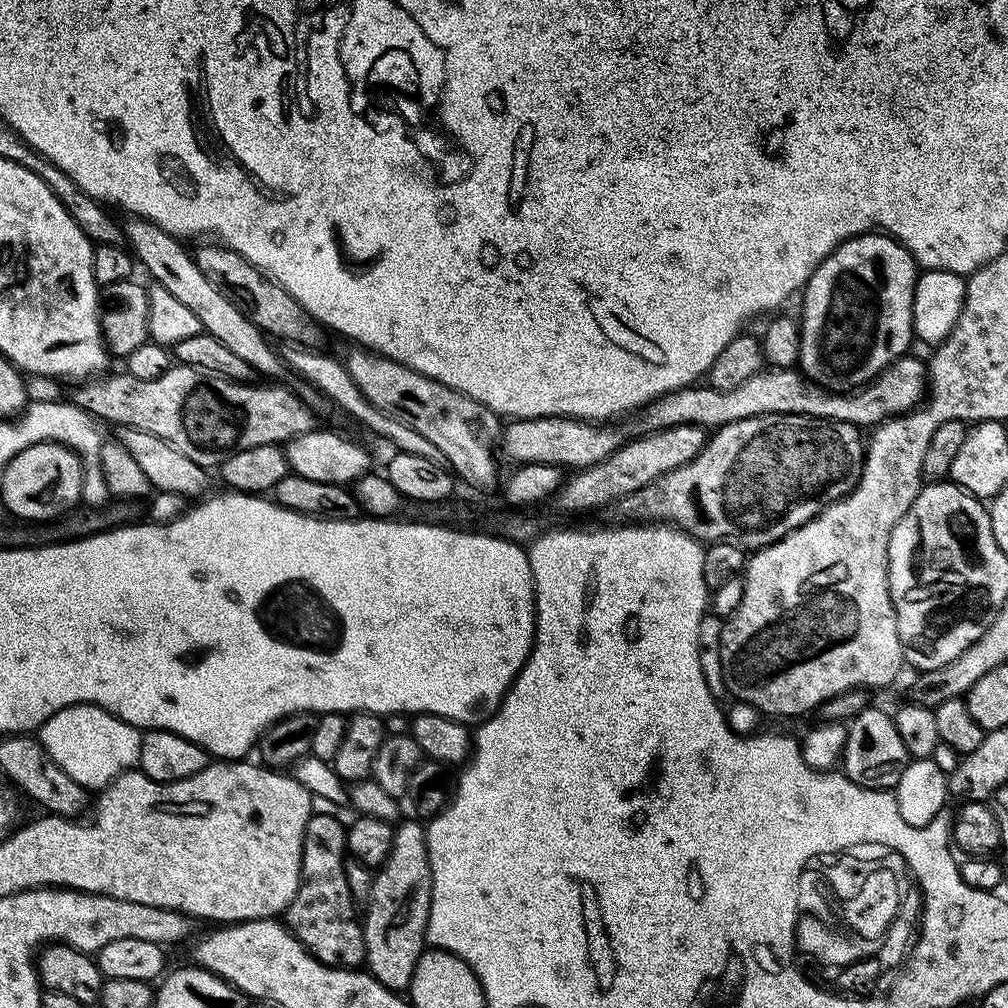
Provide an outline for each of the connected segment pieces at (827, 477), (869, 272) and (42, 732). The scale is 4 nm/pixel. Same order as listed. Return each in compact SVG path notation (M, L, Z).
M755 416L746 418L742 422L730 422L726 426L715 429L707 437L704 449L686 466L678 466L678 470L667 472L660 480L651 485L652 504L661 521L681 528L683 532L693 536L695 540L707 542L709 545L716 543L730 543L747 550L749 553L758 551L759 548L770 546L781 540L786 534L790 534L796 528L801 528L806 522L810 522L823 508L830 507L834 502L843 500L856 488L860 481L860 475L864 473L864 454L866 440L861 429L855 424L838 422L837 420L822 420L819 416Z
M879 231L865 232L863 236L855 236L844 240L836 249L821 262L814 270L814 274L808 279L802 289L804 296L804 309L798 312L800 321L800 363L799 371L803 372L807 380L813 380L815 384L821 384L830 392L851 392L869 384L877 374L888 364L894 363L899 356L905 355L911 349L914 333L912 330L912 303L914 302L914 290L916 289L916 277L918 265L912 255L904 249L899 240L892 239L887 234Z
M72 704L58 710L38 730L46 754L85 790L103 790L123 772L135 769L140 762L141 735L141 729L96 704Z

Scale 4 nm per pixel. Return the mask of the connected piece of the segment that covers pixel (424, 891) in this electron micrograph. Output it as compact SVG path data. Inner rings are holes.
M411 819L405 824L395 825L392 849L386 862L375 869L366 901L368 909L362 912L364 964L374 979L397 994L410 986L414 966L418 966L418 958L426 950L432 901L428 834L419 819Z

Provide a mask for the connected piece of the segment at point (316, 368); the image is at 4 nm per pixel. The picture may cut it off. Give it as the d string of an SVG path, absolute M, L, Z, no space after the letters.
M300 346L285 347L282 358L285 365L292 371L298 372L307 385L315 388L327 401L332 400L336 405L346 410L352 417L362 422L370 431L376 435L392 442L397 451L418 455L432 461L443 463L444 455L432 442L429 442L422 434L415 433L408 426L403 426L396 419L382 414L376 407L370 406L365 400L365 396L354 385L353 379L348 374L347 367L340 361L332 360L328 356L316 354L314 350L309 350Z

